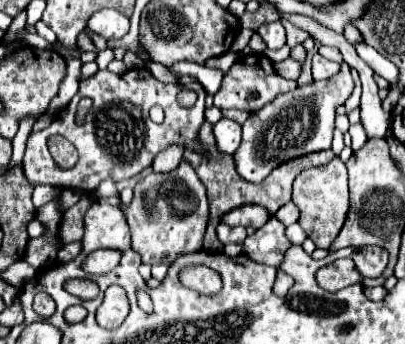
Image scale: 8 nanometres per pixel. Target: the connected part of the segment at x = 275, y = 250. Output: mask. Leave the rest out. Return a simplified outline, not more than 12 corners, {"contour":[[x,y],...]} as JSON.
{"contour":[[278,218],[244,240],[244,254],[280,268],[292,246]]}

